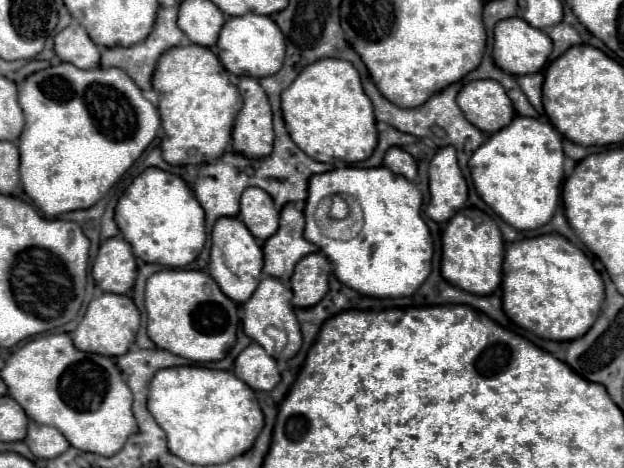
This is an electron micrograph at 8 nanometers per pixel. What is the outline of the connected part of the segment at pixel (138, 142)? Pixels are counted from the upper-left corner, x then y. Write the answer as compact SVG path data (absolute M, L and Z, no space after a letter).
M68 63L52 65L32 73L20 85L18 101L24 111L24 131L20 135L20 180L24 194L46 217L59 217L76 209L92 207L142 155L160 127L158 109L146 101L134 81L122 69L78 69Z

